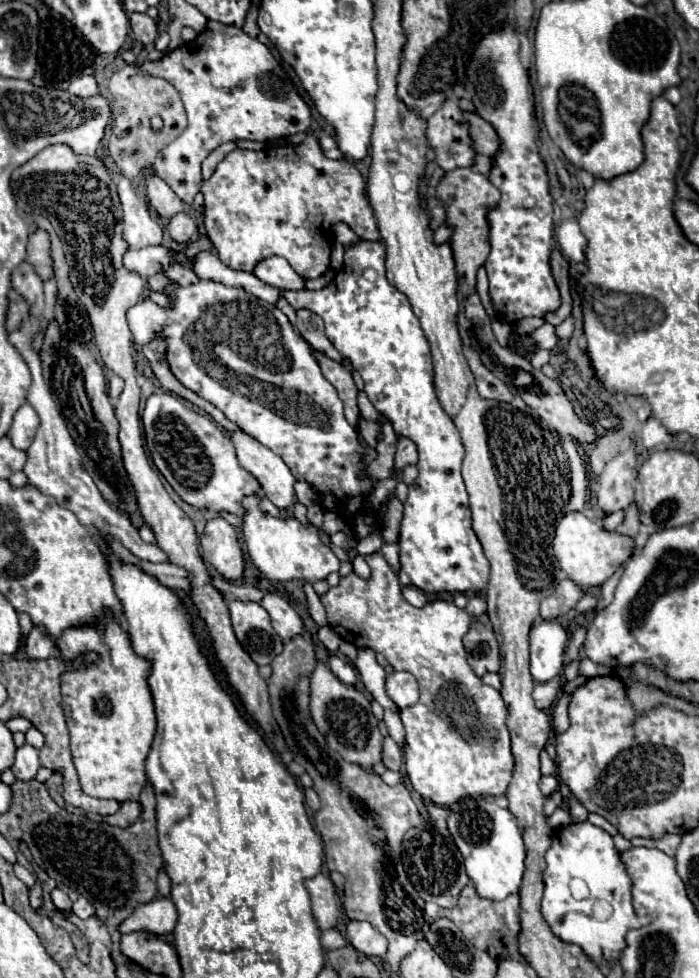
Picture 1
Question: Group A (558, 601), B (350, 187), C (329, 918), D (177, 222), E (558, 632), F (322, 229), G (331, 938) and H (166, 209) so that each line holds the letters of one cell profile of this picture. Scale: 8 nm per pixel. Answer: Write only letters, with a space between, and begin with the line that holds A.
A
B F
C
D
E
G
H

